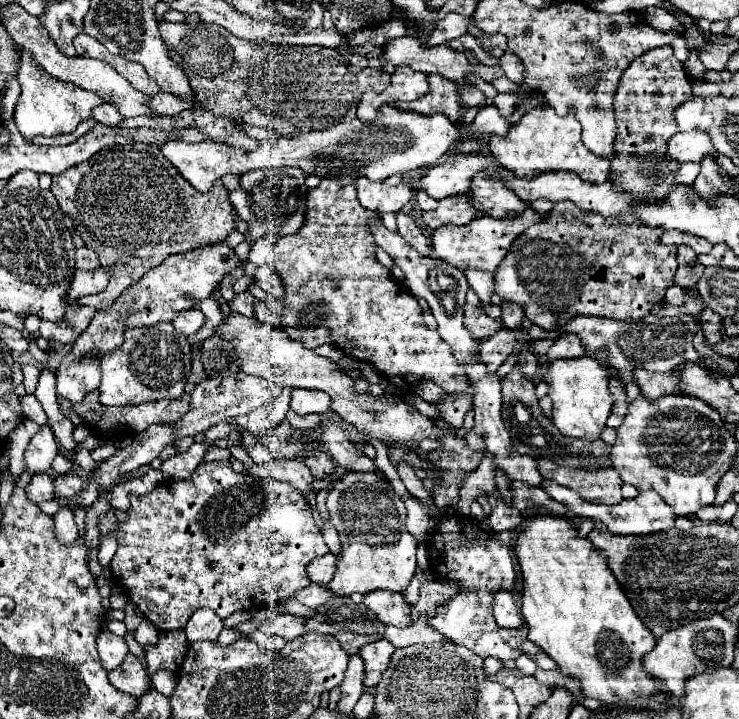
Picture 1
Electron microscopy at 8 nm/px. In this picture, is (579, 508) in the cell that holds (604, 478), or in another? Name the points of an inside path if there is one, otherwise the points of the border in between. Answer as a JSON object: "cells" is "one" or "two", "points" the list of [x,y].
{"cells":"two","points":[[546,480],[576,491],[589,503],[616,505],[623,499]]}

